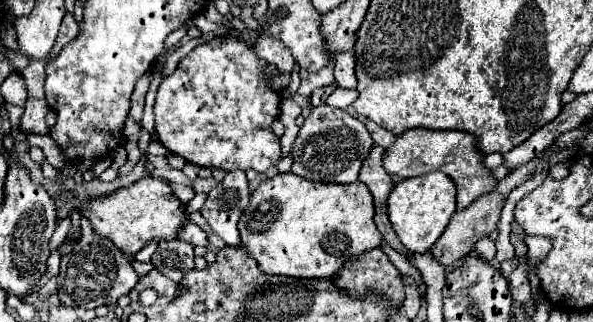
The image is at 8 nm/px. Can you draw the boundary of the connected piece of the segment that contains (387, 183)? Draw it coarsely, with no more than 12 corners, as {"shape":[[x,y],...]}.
{"shape":[[375,144],[359,180],[375,198],[375,224],[385,242],[407,254],[387,214],[395,180],[383,168],[385,150]]}

